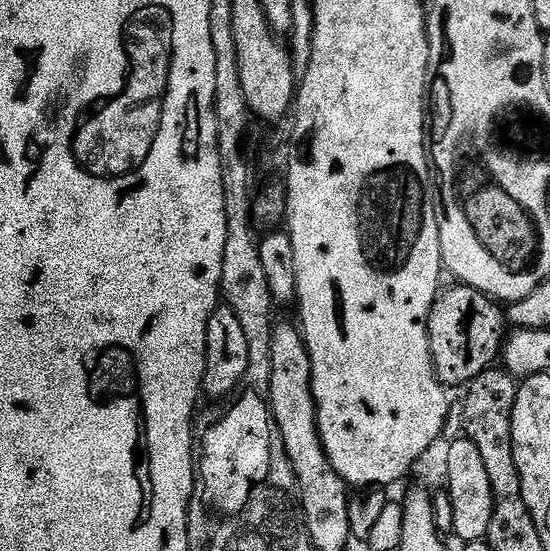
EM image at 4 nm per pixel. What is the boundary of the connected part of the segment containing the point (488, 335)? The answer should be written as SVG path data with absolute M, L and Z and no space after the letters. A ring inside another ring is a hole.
M454 283L451 289L443 288L439 292L430 312L428 335L434 371L443 385L465 386L476 379L476 375L491 368L497 362L494 361L497 357L499 360L507 329L502 322L502 313L497 308L501 309L486 294L470 285Z

